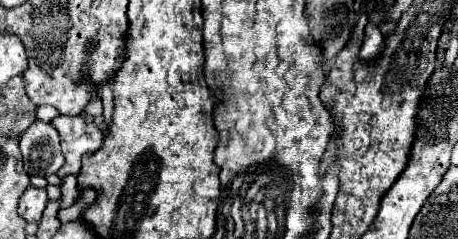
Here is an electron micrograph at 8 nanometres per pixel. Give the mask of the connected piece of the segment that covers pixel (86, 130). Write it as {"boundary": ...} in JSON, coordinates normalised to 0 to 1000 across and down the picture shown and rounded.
{"boundary":[[[127,485],[114,527],[131,561],[135,636],[144,653],[144,678],[127,711],[127,736],[140,745],[144,728],[170,728],[179,653],[214,628],[214,611],[223,611],[227,561],[205,519],[188,519],[179,485]]]}

